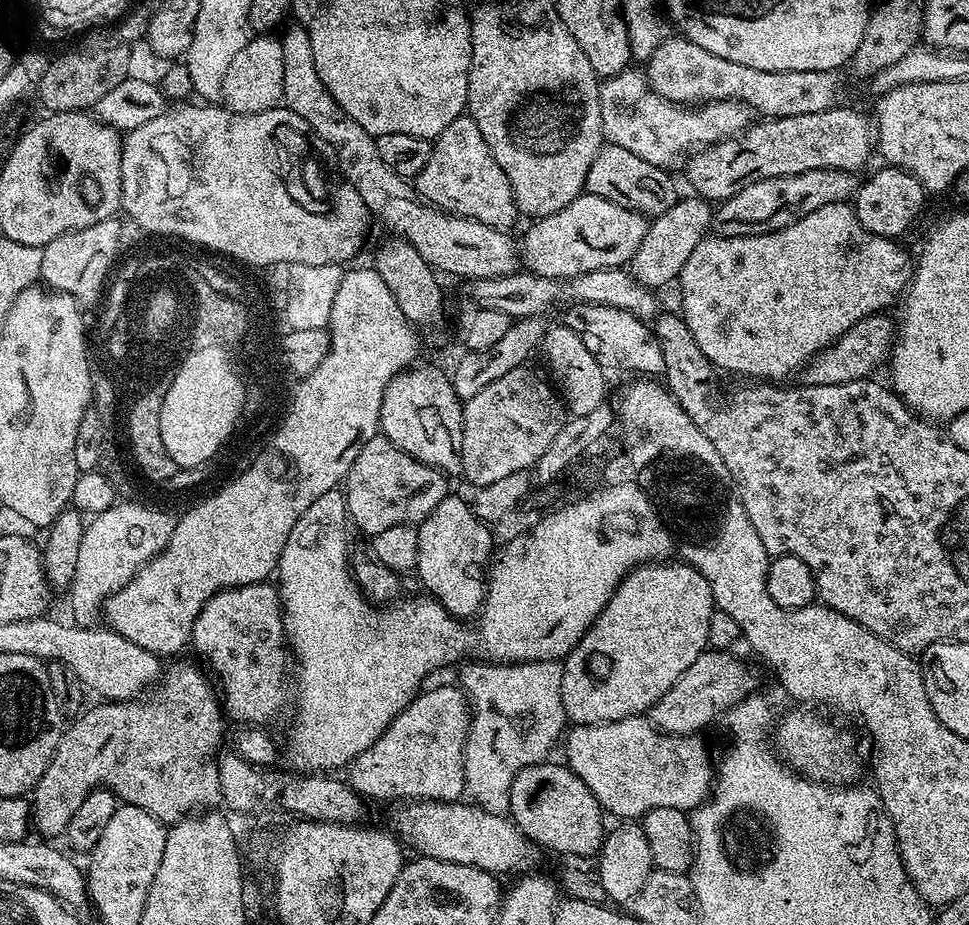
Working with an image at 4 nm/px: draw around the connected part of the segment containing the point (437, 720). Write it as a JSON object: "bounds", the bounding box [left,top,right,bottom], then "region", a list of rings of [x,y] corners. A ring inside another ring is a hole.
{"bounds":[347,684,472,801],"region":[[[452,684],[421,691],[393,718],[378,742],[347,765],[347,783],[365,801],[459,801],[465,795],[464,747],[472,725],[472,709],[464,689]]]}

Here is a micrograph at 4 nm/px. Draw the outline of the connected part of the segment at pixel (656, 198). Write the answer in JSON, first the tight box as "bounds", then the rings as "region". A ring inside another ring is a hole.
{"bounds":[584,142,678,218],"region":[[[605,142],[600,145],[594,162],[590,162],[590,174],[586,174],[584,187],[598,198],[606,198],[606,202],[614,202],[618,206],[626,206],[644,216],[655,218],[666,214],[666,210],[670,210],[670,206],[674,206],[678,199],[672,174],[671,171],[654,166],[654,162],[638,158],[638,154],[630,154],[630,150],[622,146]]]}

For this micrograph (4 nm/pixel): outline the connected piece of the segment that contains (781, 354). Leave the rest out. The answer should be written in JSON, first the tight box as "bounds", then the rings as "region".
{"bounds":[678,203,914,382],"region":[[[851,203],[827,204],[814,214],[806,214],[806,218],[798,218],[793,224],[786,225],[775,232],[754,233],[752,236],[722,237],[715,234],[705,236],[698,246],[694,246],[694,254],[686,258],[686,266],[682,266],[678,277],[680,284],[680,308],[690,334],[694,334],[694,342],[698,342],[698,350],[711,362],[713,369],[724,372],[737,372],[740,376],[757,376],[760,382],[780,382],[783,376],[792,371],[803,369],[812,357],[819,354],[824,348],[836,343],[837,338],[846,334],[850,326],[854,326],[862,318],[874,316],[888,310],[892,303],[903,297],[908,281],[914,271],[913,257],[908,257],[904,248],[896,248],[895,239],[870,234],[862,222],[858,222],[858,214]]]}

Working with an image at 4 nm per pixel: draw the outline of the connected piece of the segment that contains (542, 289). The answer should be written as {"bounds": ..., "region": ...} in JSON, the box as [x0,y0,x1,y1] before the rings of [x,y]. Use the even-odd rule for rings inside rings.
{"bounds":[471,268,657,322],"region":[[[603,268],[587,272],[581,276],[574,276],[571,280],[555,280],[554,278],[542,278],[538,274],[527,270],[517,270],[509,276],[498,278],[482,278],[471,281],[473,305],[476,308],[486,310],[502,310],[502,314],[513,318],[522,316],[539,316],[547,313],[547,308],[563,294],[564,288],[568,288],[569,301],[582,304],[601,304],[606,307],[616,307],[618,310],[629,311],[645,322],[651,321],[657,315],[657,293],[651,288],[642,286],[635,280],[631,271],[624,268]]]}

